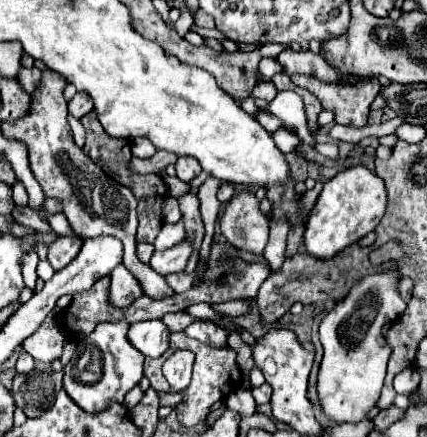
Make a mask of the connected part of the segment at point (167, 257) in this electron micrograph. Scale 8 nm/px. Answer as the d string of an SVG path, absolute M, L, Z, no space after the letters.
M181 242L181 244L175 244L173 248L169 250L163 250L163 252L155 252L149 260L149 266L161 274L161 276L167 276L167 274L173 274L173 272L181 272L185 266L187 266L187 260L189 260L189 242Z

